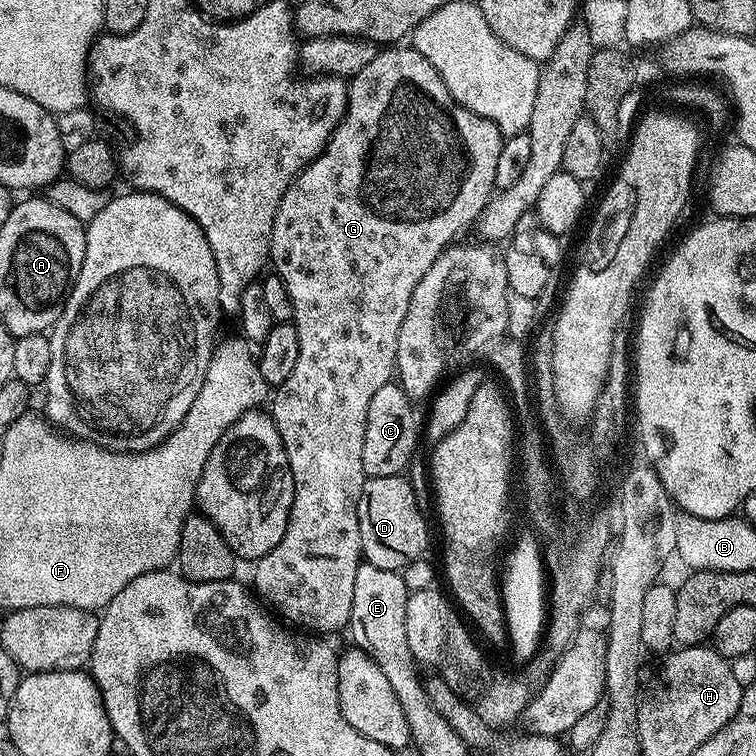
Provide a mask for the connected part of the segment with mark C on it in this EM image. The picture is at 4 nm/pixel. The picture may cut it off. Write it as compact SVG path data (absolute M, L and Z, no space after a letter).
M389 382L378 386L370 398L364 423L364 441L362 442L362 470L368 478L386 478L399 476L404 467L412 460L412 451L416 448L418 424L412 413L413 401L409 400L399 383Z

